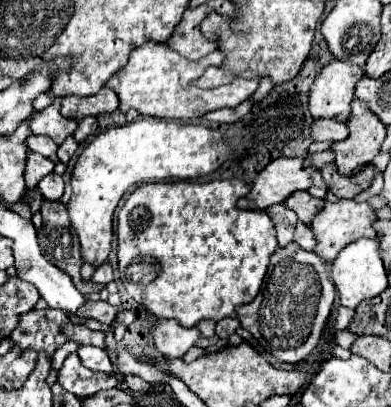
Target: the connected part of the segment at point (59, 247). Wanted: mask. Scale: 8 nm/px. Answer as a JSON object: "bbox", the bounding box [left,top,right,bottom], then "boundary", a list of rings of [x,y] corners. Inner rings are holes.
{"bbox":[38,199,104,295],"boundary":[[[44,199],[40,213],[42,213],[42,227],[38,231],[38,241],[40,241],[42,255],[52,265],[56,265],[64,273],[68,273],[72,283],[76,285],[76,289],[82,295],[94,293],[94,289],[98,289],[98,291],[104,289],[104,287],[100,287],[92,281],[84,281],[80,277],[80,267],[82,267],[80,245],[78,245],[74,231],[70,229],[66,205]]]}

